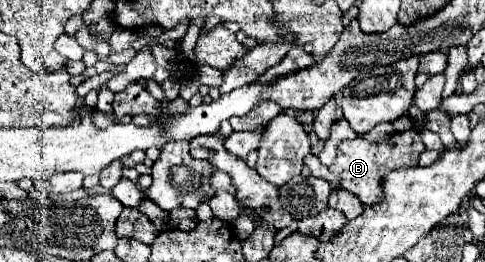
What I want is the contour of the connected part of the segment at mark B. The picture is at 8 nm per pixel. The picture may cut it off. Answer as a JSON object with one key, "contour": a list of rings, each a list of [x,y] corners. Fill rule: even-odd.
{"contour":[[[408,129],[408,131],[402,131],[402,133],[394,133],[390,141],[382,143],[371,143],[365,139],[344,141],[338,145],[338,155],[336,155],[334,163],[328,165],[328,167],[322,165],[319,158],[313,154],[305,157],[304,164],[310,167],[314,177],[326,179],[332,189],[350,191],[350,193],[358,195],[362,205],[370,207],[370,205],[376,205],[384,199],[382,179],[386,177],[386,173],[390,173],[390,171],[394,171],[402,165],[416,167],[422,151],[426,151],[426,147],[420,139],[420,131],[418,129]]]}

